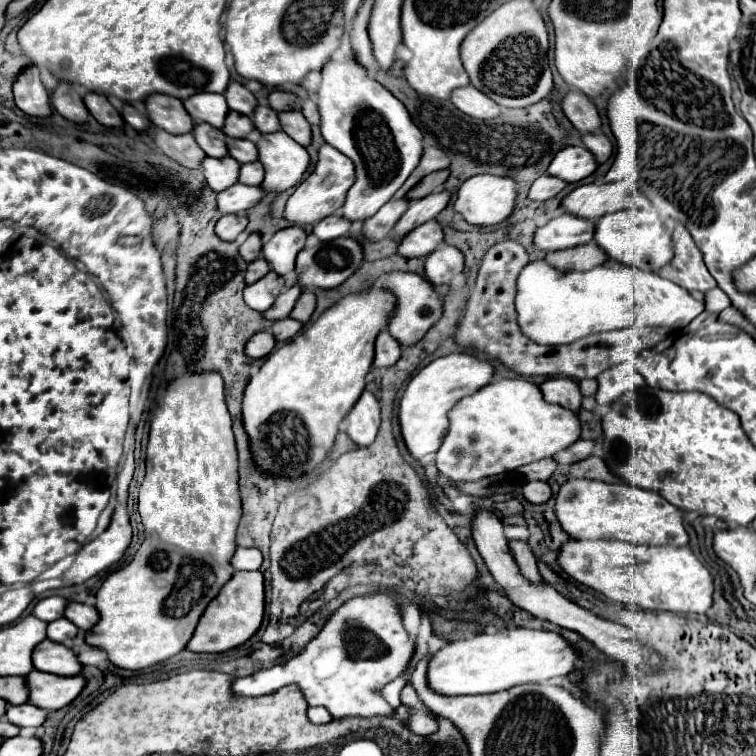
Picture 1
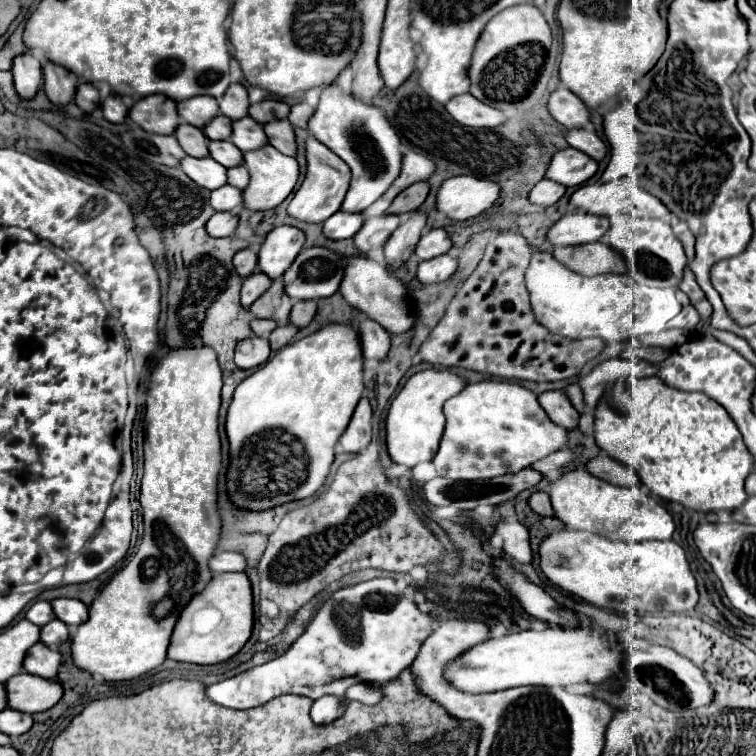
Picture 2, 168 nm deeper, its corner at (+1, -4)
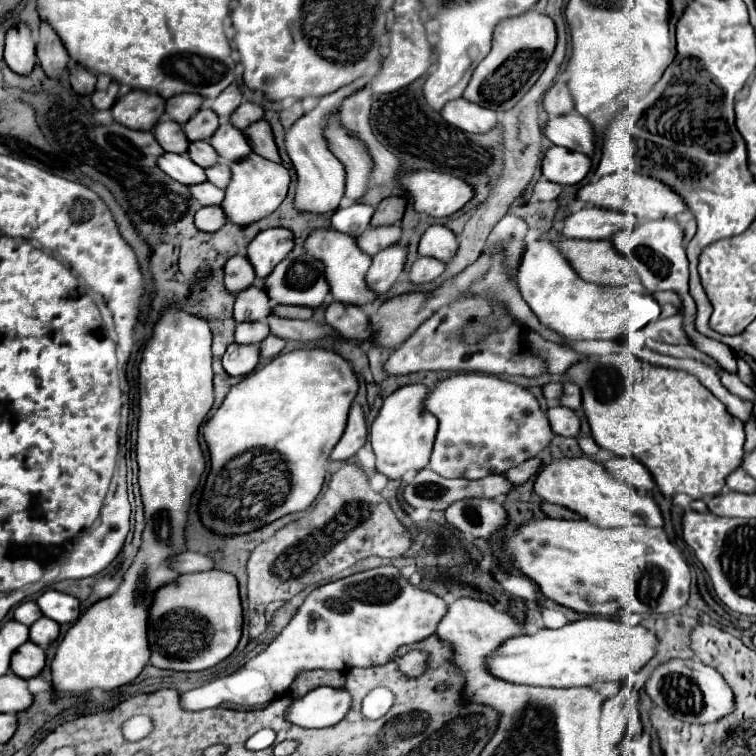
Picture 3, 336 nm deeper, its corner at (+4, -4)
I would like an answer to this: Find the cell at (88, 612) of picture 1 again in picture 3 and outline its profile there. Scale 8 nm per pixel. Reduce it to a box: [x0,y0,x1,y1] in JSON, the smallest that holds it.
[37,590,79,624]

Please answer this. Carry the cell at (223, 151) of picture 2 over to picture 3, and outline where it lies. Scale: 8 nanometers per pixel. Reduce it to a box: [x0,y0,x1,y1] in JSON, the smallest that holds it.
[187,142,219,168]

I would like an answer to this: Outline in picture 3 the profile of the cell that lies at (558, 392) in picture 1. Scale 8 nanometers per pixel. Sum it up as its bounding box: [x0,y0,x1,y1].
[545,404,579,436]

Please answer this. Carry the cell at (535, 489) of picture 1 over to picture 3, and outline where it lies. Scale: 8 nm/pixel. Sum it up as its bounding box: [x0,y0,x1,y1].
[541,502,579,518]

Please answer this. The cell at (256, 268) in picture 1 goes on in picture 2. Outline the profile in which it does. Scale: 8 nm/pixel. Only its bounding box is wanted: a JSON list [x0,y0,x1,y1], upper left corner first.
[240,272,272,308]

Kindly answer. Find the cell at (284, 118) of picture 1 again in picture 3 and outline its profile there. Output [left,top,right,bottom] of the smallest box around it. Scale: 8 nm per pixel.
[245,120,281,162]

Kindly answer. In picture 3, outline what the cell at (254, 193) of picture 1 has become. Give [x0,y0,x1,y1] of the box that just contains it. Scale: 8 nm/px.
[189,182,225,206]

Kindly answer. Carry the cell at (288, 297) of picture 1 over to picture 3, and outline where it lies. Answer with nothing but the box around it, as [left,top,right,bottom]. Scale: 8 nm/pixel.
[235,322,269,344]

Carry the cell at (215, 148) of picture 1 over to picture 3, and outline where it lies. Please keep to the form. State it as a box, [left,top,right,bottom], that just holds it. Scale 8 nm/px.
[155,118,189,154]

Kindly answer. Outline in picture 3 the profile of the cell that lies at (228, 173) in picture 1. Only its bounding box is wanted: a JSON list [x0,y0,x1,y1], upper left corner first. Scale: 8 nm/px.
[159,154,207,186]

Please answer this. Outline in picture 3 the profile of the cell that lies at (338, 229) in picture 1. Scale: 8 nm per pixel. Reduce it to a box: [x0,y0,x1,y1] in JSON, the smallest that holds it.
[331,202,375,236]

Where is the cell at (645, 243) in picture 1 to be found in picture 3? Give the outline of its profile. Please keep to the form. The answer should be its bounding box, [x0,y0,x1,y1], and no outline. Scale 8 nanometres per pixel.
[613,208,737,372]

